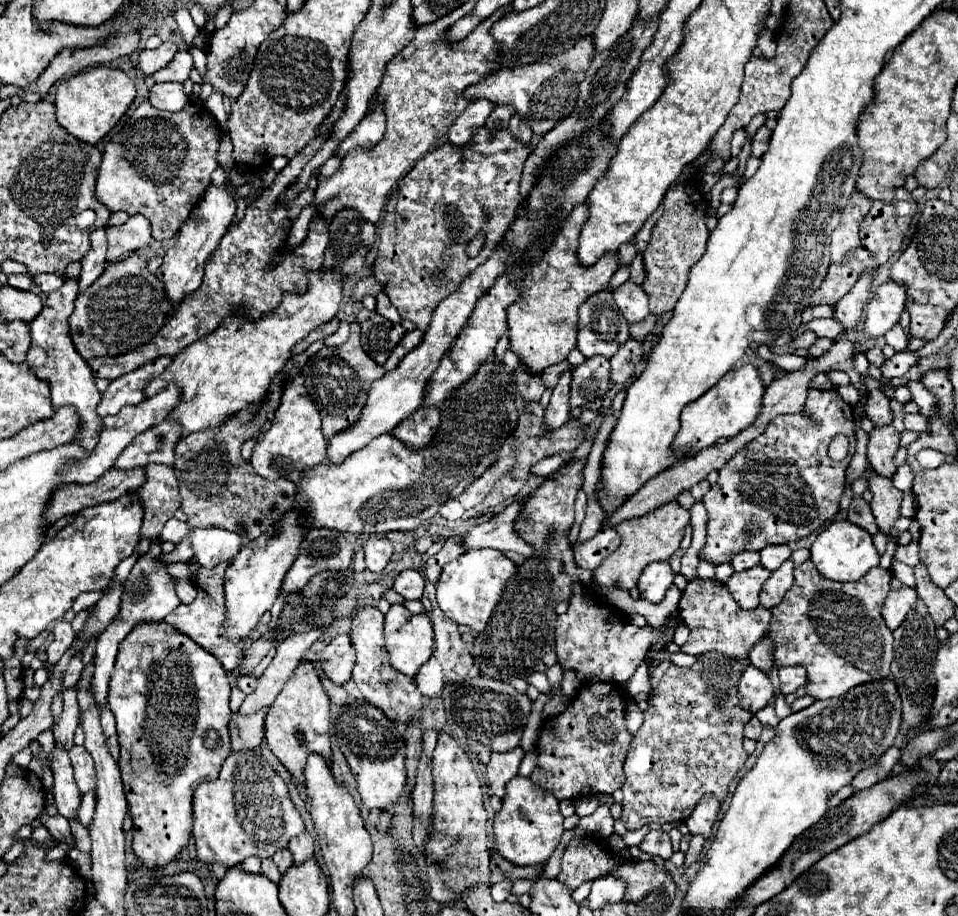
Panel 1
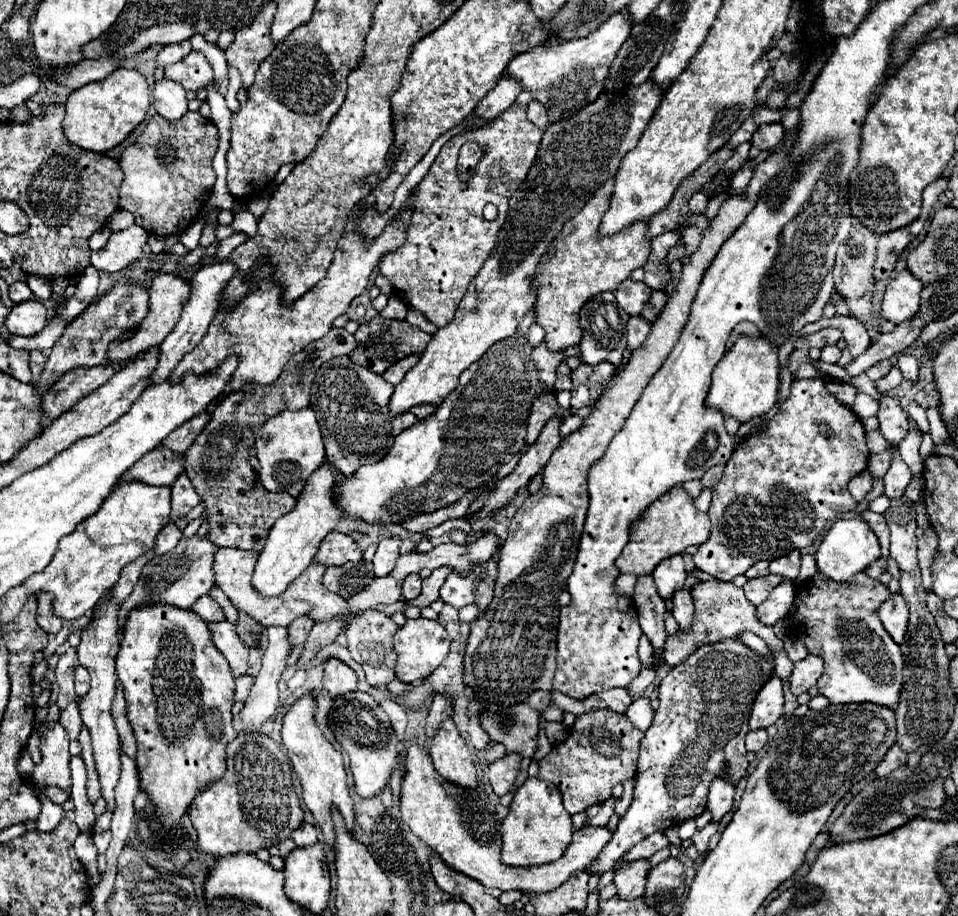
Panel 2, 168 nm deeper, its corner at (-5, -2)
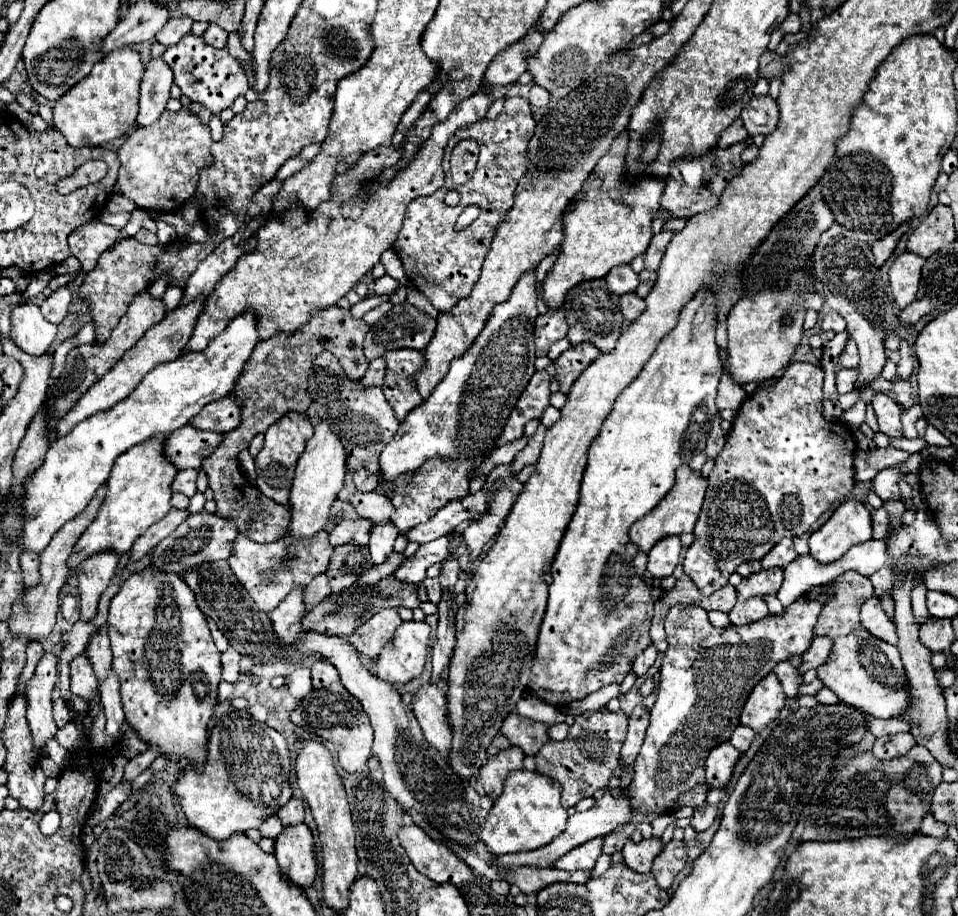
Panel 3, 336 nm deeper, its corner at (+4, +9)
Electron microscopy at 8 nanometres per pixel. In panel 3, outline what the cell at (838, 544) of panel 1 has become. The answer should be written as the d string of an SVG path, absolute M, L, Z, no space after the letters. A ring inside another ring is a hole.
M844 501L834 515L810 535L810 555L820 563L832 563L850 547L872 539L870 511L860 501Z

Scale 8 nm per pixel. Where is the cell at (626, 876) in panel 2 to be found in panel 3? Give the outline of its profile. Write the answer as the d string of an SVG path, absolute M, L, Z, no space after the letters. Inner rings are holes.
M650 837L650 839L642 839L640 843L634 843L634 841L628 841L622 849L622 857L624 857L624 863L630 865L632 871L636 873L648 873L650 867L652 867L652 861L654 857L664 849L664 843L656 837Z

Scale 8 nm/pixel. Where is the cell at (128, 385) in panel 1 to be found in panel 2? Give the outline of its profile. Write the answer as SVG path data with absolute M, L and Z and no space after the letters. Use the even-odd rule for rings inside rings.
M229 260L229 262L217 262L217 264L209 264L209 266L203 266L193 278L191 278L191 296L189 296L189 302L185 304L183 312L181 312L181 320L177 322L175 330L165 338L165 342L161 344L161 358L159 358L159 364L157 364L157 370L153 372L151 376L151 384L159 384L163 380L169 378L169 374L173 372L173 368L179 364L179 360L191 352L197 342L203 338L203 334L207 332L207 326L211 324L211 320L215 318L217 310L221 308L221 294L227 286L227 282L233 278L233 274L237 272L237 266Z

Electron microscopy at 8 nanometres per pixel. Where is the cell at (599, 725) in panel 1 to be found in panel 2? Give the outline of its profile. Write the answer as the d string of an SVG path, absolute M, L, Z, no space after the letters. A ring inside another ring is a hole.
M597 710L579 716L569 738L561 744L555 744L553 750L539 760L537 776L561 790L565 810L571 816L585 812L589 806L603 804L611 796L611 788L615 784L623 784L635 776L641 740L643 732L637 730L625 714Z

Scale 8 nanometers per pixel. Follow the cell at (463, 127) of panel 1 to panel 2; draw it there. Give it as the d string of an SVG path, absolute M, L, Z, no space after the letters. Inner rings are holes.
M503 76L497 82L497 86L481 100L481 106L475 108L475 116L481 120L497 118L515 102L519 92L521 92L521 84L517 80L511 80L509 76Z

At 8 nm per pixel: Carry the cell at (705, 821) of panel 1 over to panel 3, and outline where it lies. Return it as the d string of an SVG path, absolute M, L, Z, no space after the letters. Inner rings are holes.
M730 743L718 745L710 751L706 759L706 783L710 785L710 789L722 789L728 785L738 757L740 751Z

